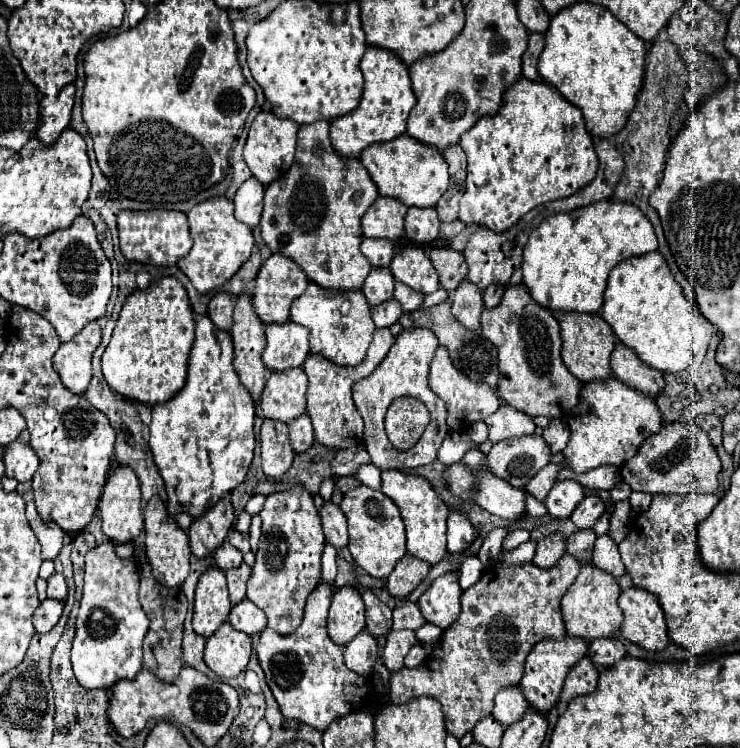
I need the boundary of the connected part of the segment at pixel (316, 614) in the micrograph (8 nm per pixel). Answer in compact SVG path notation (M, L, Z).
M319 582L319 586L307 600L305 618L301 626L289 636L281 636L265 628L257 644L259 664L267 676L267 684L281 708L281 714L285 718L301 722L305 722L305 716L311 716L313 728L321 732L327 730L329 722L343 718L345 714L351 714L355 710L369 710L371 706L385 706L385 700L381 700L383 694L381 690L377 690L373 678L353 674L345 666L343 656L333 654L333 650L329 650L329 646L339 646L327 634L327 612L331 596L333 584Z

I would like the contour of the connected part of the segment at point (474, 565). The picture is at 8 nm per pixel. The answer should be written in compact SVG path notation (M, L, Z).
M469 554L463 562L461 562L461 568L459 568L459 584L463 590L467 590L469 586L473 586L483 574L483 564L479 560L477 554Z

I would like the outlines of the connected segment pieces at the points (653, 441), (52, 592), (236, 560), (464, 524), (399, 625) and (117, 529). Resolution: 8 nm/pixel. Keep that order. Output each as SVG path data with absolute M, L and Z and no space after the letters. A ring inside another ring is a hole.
M671 422L641 444L639 452L621 468L623 480L647 494L705 494L719 488L721 460L707 436L697 424Z
M53 574L53 576L49 576L47 584L49 584L49 586L47 586L47 596L49 596L49 598L65 600L65 596L67 596L67 584L65 584L63 574Z
M223 542L217 550L215 550L215 562L217 562L217 566L221 568L221 570L231 570L231 568L237 568L237 566L241 566L241 562L243 562L243 554L231 544L231 542Z
M451 510L447 516L447 552L449 554L465 552L473 540L475 528L469 522L469 518L459 510Z
M405 600L397 606L395 616L393 616L393 630L403 630L403 628L419 630L423 624L425 624L425 618L415 602Z
M117 466L105 486L103 494L99 498L99 518L103 522L103 532L107 538L115 542L131 542L139 536L143 530L143 510L141 510L141 490L139 490L139 478L135 476L131 466Z

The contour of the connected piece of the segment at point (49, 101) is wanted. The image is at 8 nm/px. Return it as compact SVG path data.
M65 86L57 98L43 98L39 102L41 122L37 126L35 136L43 144L51 144L59 138L59 134L69 126L71 120L71 106L73 106L75 86Z

